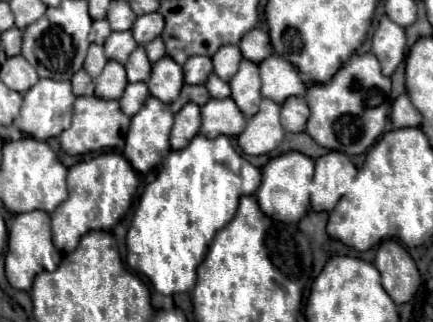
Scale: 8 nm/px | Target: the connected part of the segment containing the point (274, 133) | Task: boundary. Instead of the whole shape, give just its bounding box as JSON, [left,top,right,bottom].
[239,99,285,155]

